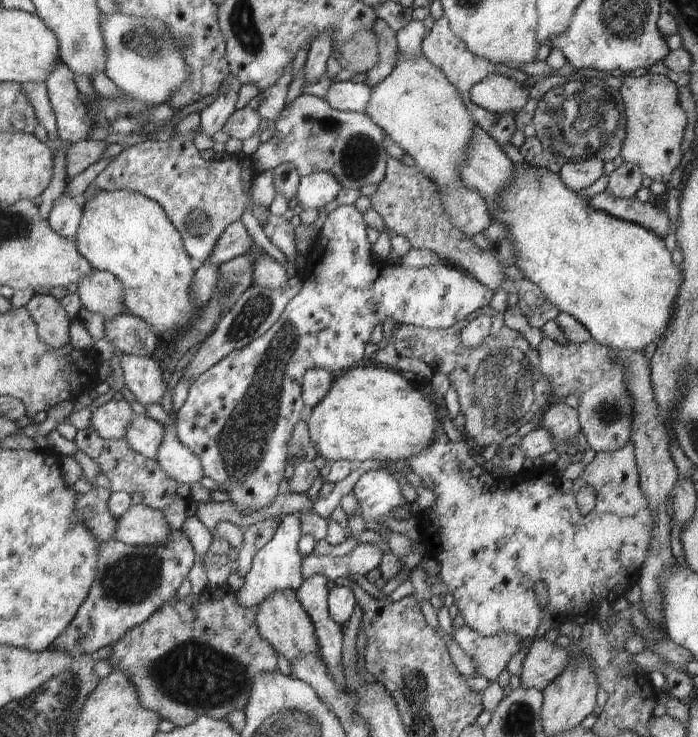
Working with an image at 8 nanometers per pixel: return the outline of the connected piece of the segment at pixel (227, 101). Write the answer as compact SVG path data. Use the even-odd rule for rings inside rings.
M232 73L226 75L216 98L208 108L201 111L201 127L204 134L212 137L215 132L222 130L225 122L236 109L237 94L242 85Z

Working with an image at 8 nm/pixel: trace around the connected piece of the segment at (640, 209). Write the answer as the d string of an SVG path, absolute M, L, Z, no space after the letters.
M606 190L590 198L589 203L614 218L640 225L659 239L665 239L671 228L667 209L649 201L641 202L638 197L618 198Z

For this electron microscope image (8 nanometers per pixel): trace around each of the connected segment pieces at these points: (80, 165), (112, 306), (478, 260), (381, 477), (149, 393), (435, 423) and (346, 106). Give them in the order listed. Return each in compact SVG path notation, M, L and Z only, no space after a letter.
M80 140L66 149L65 181L67 184L82 174L90 164L97 162L103 155L108 144L102 140Z
M94 269L78 282L77 292L81 304L90 312L101 314L103 320L113 319L118 313L126 312L123 304L122 283L114 274Z
M389 156L386 176L377 186L376 192L370 197L371 208L380 214L388 231L392 230L404 236L412 248L430 250L445 262L458 264L492 292L505 280L502 274L504 266L494 257L491 247L486 251L480 250L474 241L451 221L443 207L441 186L422 174L416 164L407 166Z
M385 469L363 472L353 488L361 515L367 522L382 516L393 517L393 512L407 502L400 493L400 484Z
M122 354L120 368L123 384L130 389L143 406L161 403L166 386L162 380L162 369L152 357Z
M364 366L351 368L334 375L327 393L311 408L307 418L307 429L311 442L317 449L317 456L322 456L327 462L354 461L357 464L364 461L405 460L413 454L418 454L433 439L433 434L442 429L443 412L438 408L438 398L433 393L423 394L414 384L407 381L401 371L387 367L374 368Z
M349 81L332 82L324 100L339 111L365 112L371 95L371 88L364 83Z

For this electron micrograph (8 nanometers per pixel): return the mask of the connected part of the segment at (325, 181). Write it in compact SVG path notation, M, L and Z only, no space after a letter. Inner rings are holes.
M318 171L300 178L295 196L303 210L307 208L323 210L328 202L332 202L338 196L339 189L341 187L334 176Z

